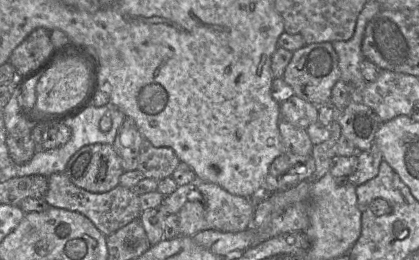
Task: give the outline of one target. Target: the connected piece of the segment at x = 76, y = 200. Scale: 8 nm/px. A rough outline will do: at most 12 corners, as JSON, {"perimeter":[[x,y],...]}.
{"perimeter":[[51,174],[44,200],[81,213],[106,237],[138,219],[138,196],[121,185],[91,193]]}

